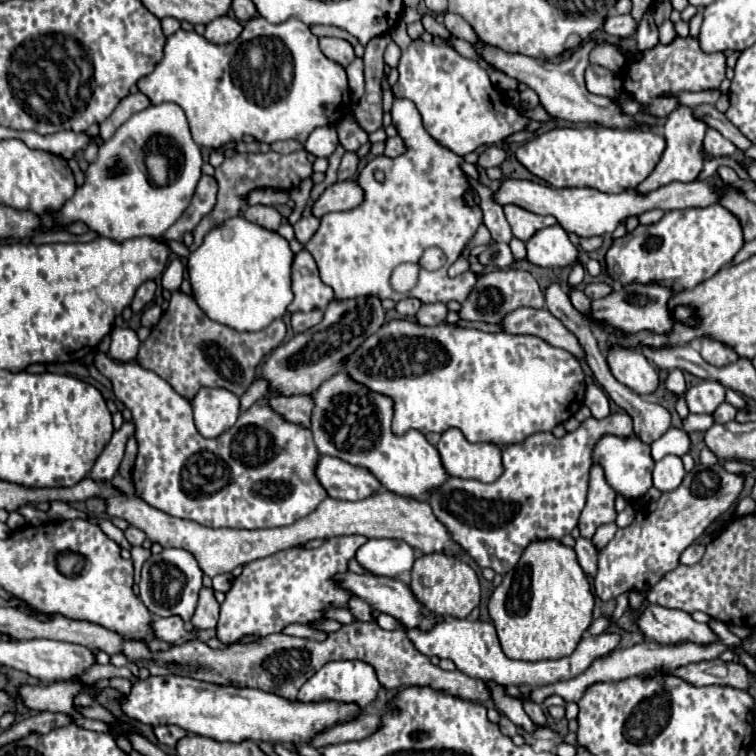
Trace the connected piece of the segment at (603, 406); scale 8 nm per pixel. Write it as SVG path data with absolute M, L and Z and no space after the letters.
M595 383L587 385L585 405L591 409L591 415L593 415L595 419L605 419L605 417L609 415L609 397L607 397L607 393L605 393L599 385L595 385Z

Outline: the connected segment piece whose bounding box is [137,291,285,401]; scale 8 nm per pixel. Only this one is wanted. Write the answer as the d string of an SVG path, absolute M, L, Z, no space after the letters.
M173 291L169 299L169 309L163 313L161 321L153 327L147 341L141 345L137 363L143 369L157 373L165 379L175 393L191 401L201 387L225 387L237 397L255 379L257 363L271 353L285 339L283 319L275 319L269 327L257 333L239 333L221 323L211 321L195 303L191 295Z

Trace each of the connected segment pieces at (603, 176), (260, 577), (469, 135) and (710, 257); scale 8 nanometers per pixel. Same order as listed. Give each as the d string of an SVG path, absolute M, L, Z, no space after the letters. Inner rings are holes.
M553 127L535 135L515 151L517 161L551 187L593 187L601 193L635 189L655 169L665 139L651 131L619 131L603 127Z
M359 535L333 537L317 549L291 547L247 563L221 603L219 623L215 627L217 639L231 645L245 635L265 637L271 633L281 633L289 623L305 625L309 621L323 619L323 611L333 605L345 607L351 595L343 593L343 589L339 589L331 577L347 571L347 561L355 557L355 549L359 549L363 541L367 539Z
M421 39L411 41L411 45L403 51L401 61L399 61L399 81L393 85L393 95L413 101L415 107L419 109L421 117L423 117L423 125L425 125L427 133L439 145L447 147L449 151L453 151L461 157L475 151L475 149L479 149L481 145L501 143L511 133L523 131L525 125L529 123L527 117L523 117L517 109L513 109L507 103L503 91L497 89L489 81L487 71L483 67L479 67L479 63L475 63L471 59L465 59L463 55L459 55L449 45L433 45L433 43L425 43Z
M719 203L667 211L657 223L647 227L639 225L635 231L613 241L605 257L607 273L621 285L657 283L673 291L693 289L731 263L743 243L745 239L739 219Z

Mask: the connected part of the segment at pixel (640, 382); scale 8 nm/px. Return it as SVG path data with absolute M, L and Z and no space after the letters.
M615 349L615 353L607 353L607 363L615 379L637 395L651 395L659 387L659 373L643 353Z

